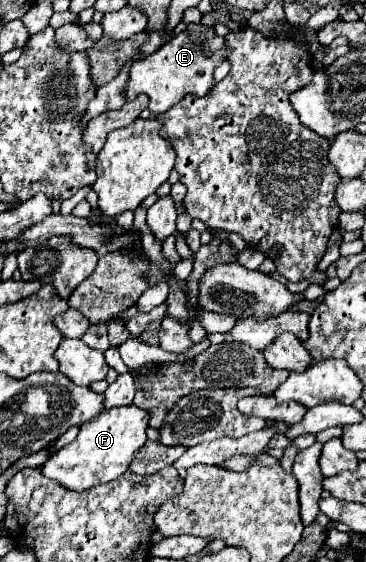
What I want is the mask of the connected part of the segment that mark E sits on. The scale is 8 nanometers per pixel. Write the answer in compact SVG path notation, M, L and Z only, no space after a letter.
M201 22L187 24L185 30L175 34L157 52L133 62L129 70L129 82L125 86L125 100L131 102L145 92L149 96L149 110L161 114L187 94L203 98L215 86L213 70L227 60L227 54L229 48L225 48L225 38L217 36L213 26L205 26Z

